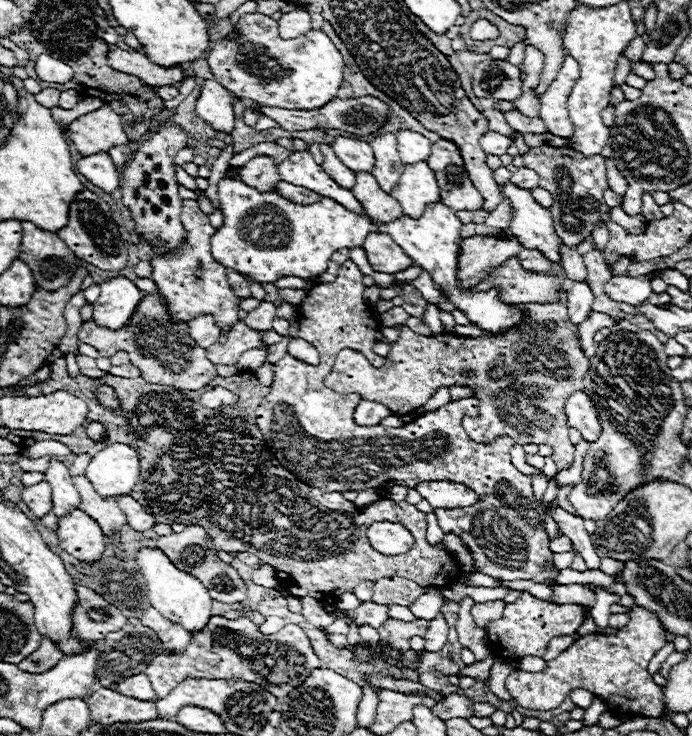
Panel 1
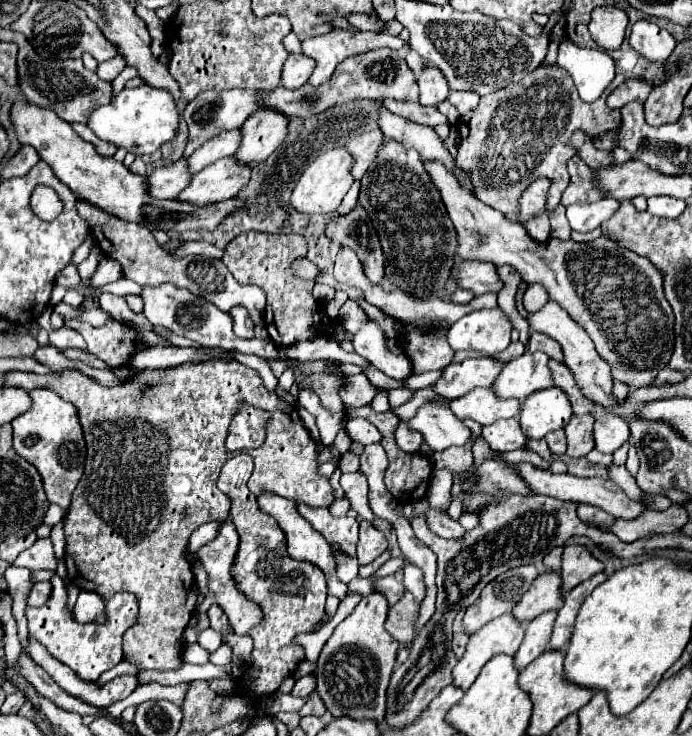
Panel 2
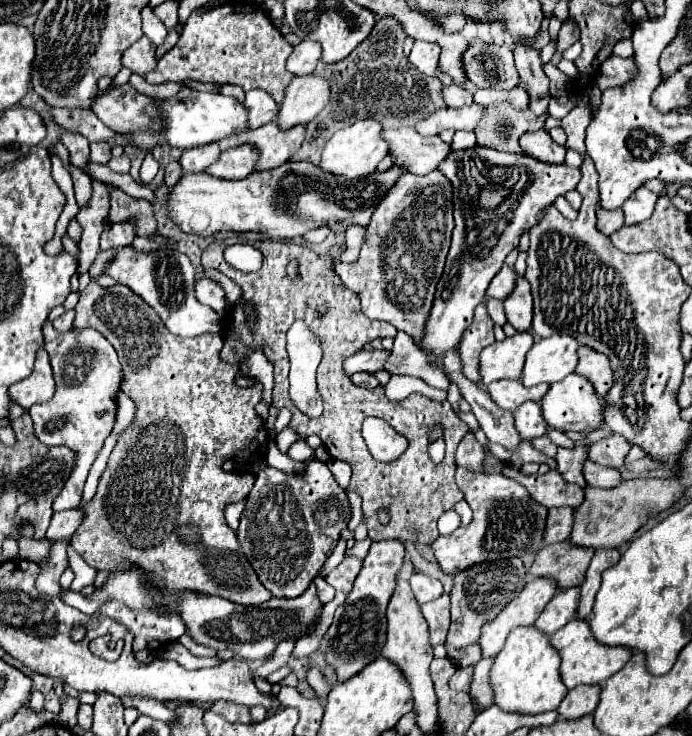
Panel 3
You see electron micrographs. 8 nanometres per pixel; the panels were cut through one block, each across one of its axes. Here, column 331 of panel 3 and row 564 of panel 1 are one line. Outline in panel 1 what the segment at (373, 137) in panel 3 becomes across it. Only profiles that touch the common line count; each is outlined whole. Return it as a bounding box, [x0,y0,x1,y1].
[136,548,212,634]

